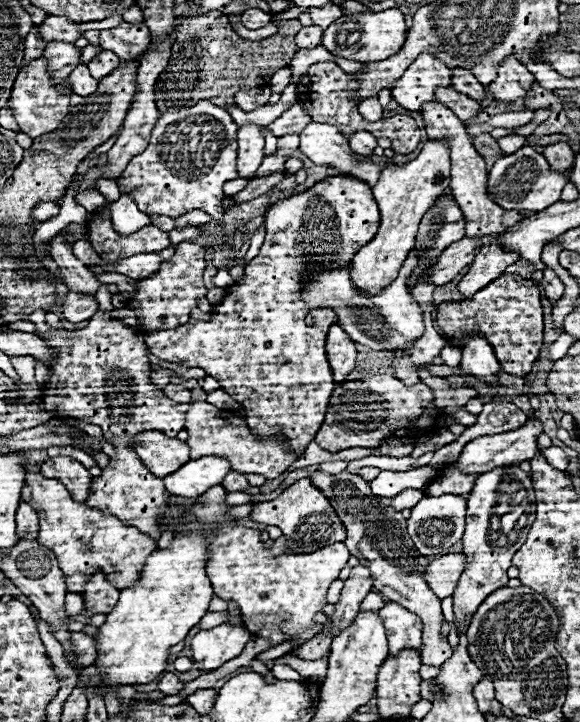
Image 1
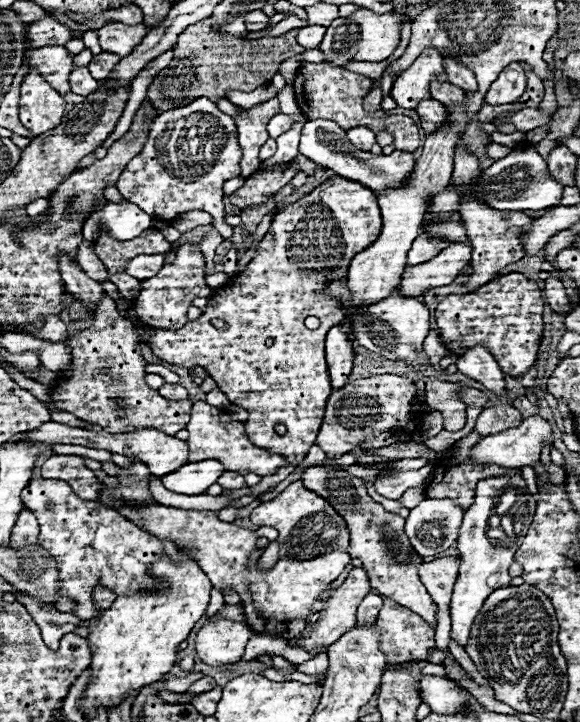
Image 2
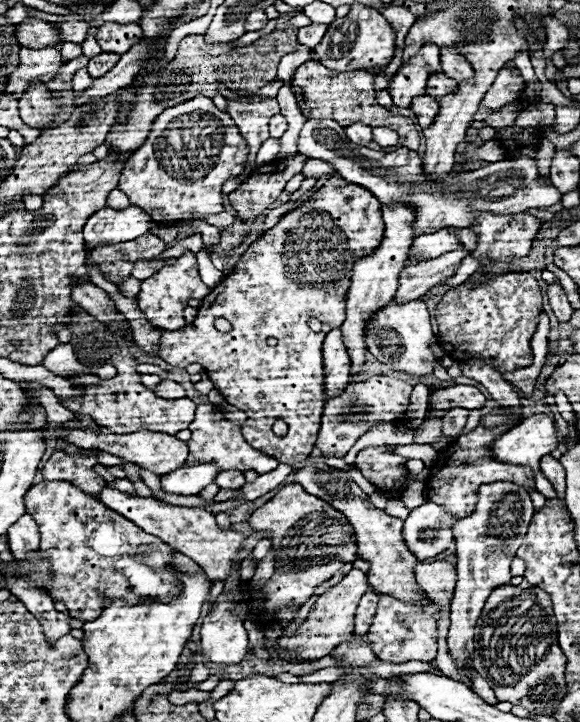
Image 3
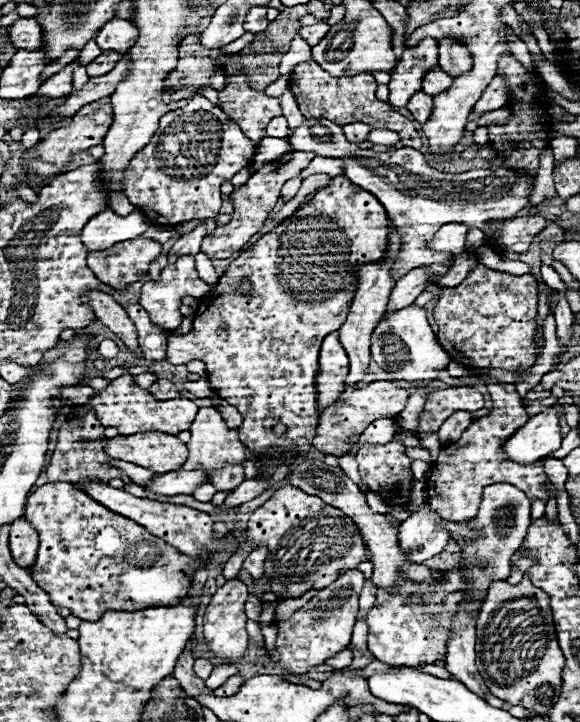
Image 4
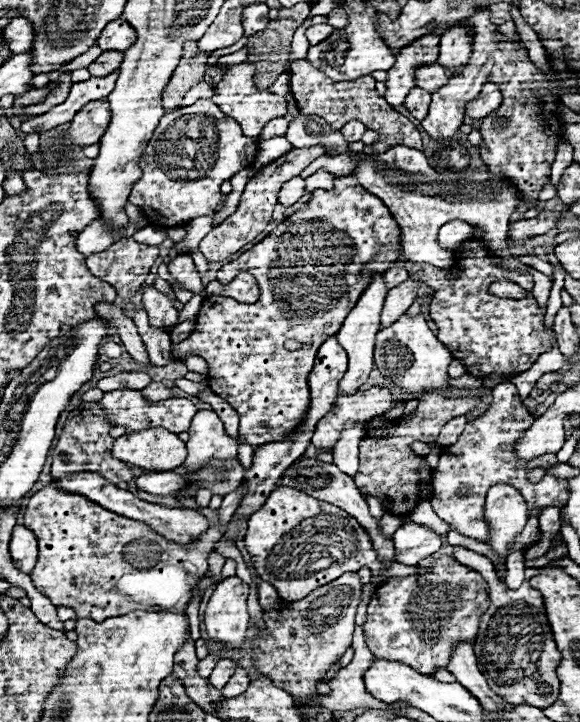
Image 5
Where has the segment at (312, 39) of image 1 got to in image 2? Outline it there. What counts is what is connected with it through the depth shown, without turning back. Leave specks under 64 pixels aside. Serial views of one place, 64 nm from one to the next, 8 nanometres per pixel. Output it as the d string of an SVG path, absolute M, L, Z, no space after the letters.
M304 26L298 32L298 44L304 48L318 48L324 32L326 32L324 26Z

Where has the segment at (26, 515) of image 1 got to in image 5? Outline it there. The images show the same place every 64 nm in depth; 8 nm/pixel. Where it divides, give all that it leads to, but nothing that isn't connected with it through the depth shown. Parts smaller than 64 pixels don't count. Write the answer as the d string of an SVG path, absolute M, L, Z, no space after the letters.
M20 524L14 526L12 540L10 540L10 554L16 568L20 568L20 572L32 574L32 568L36 566L38 560L38 544L32 530Z

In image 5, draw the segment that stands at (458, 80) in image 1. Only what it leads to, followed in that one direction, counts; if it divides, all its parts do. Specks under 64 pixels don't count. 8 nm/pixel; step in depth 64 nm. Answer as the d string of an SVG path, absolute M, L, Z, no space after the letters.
M452 26L444 30L440 40L438 64L444 68L464 68L472 54L472 28Z

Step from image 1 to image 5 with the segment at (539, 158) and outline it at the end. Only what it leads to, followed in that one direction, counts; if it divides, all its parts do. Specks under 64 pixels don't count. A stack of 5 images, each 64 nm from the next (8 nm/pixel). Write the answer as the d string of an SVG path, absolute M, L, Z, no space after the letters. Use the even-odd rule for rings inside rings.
M298 114L294 120L290 120L286 138L294 148L310 148L322 144L326 152L332 150L336 150L336 154L350 152L348 142L342 138L342 134L334 132L326 120L312 114ZM406 146L390 148L388 152L380 156L366 154L360 166L354 170L354 176L368 192L378 196L388 206L388 210L392 212L392 216L396 218L402 230L404 252L400 254L396 266L384 274L386 288L394 288L396 284L406 280L408 272L400 266L404 260L428 262L438 268L450 268L454 264L452 252L436 244L438 230L448 220L464 220L472 226L482 226L488 232L488 240L492 240L494 254L502 258L512 258L512 252L506 244L508 218L518 208L520 198L506 178L498 174L490 174L490 172L484 172L484 174L472 172L472 174L464 174L462 178L454 180L434 170L428 158L424 156L424 152L406 148Z

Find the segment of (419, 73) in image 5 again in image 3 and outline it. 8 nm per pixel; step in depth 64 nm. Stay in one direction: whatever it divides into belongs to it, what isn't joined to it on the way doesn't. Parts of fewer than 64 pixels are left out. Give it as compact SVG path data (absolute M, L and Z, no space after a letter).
M440 72L440 74L428 78L428 82L426 82L426 94L434 96L434 98L440 98L440 96L446 96L450 92L456 92L456 86L458 86L456 80L448 80L448 76L444 76Z

